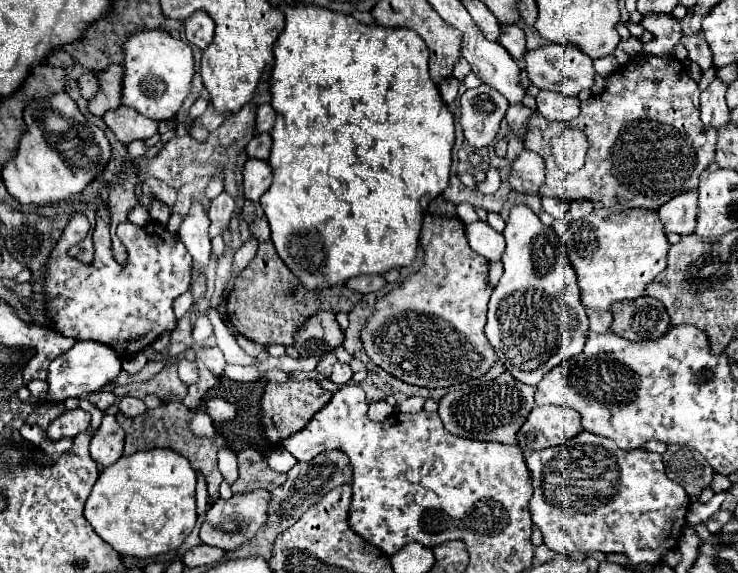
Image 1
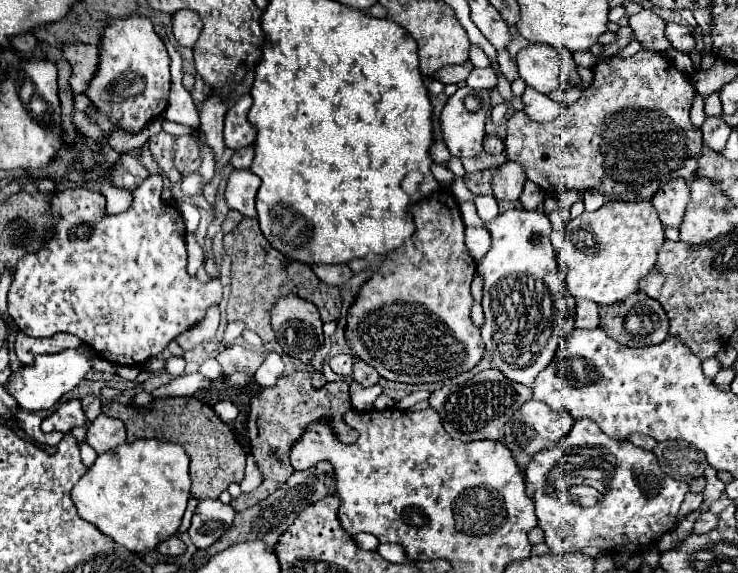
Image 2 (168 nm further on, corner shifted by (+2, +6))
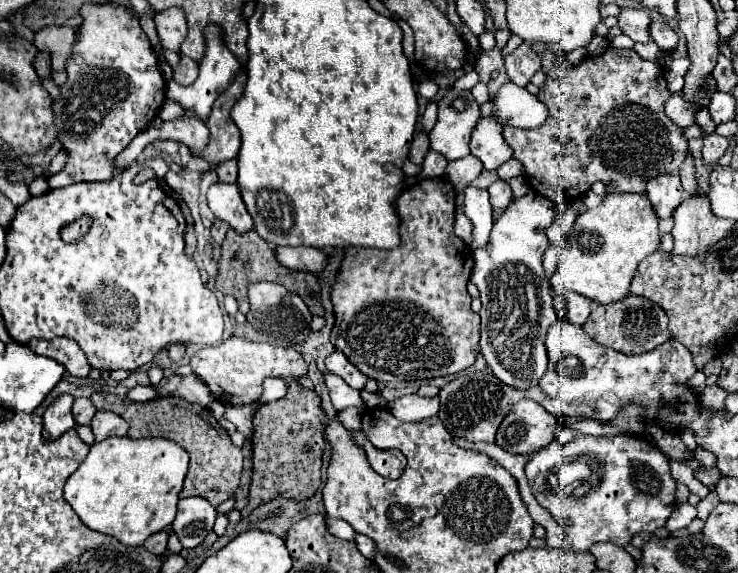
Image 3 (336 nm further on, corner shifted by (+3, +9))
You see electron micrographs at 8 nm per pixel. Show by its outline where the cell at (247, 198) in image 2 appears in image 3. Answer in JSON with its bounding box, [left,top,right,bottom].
[208,184,254,232]

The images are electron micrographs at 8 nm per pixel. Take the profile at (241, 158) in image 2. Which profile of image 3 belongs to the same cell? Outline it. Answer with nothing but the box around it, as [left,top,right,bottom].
[216,158,238,182]

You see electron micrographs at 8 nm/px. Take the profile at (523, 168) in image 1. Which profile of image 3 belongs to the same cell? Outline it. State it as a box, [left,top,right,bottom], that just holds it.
[488,178,512,208]

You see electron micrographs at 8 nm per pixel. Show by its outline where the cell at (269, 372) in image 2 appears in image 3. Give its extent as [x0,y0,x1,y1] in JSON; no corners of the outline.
[260,376,288,404]

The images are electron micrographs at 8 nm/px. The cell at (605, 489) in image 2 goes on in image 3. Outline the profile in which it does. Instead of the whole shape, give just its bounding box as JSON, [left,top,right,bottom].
[526,434,676,550]

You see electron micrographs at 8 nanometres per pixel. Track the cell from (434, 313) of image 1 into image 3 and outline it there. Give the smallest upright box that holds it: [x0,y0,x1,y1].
[332,176,480,382]

